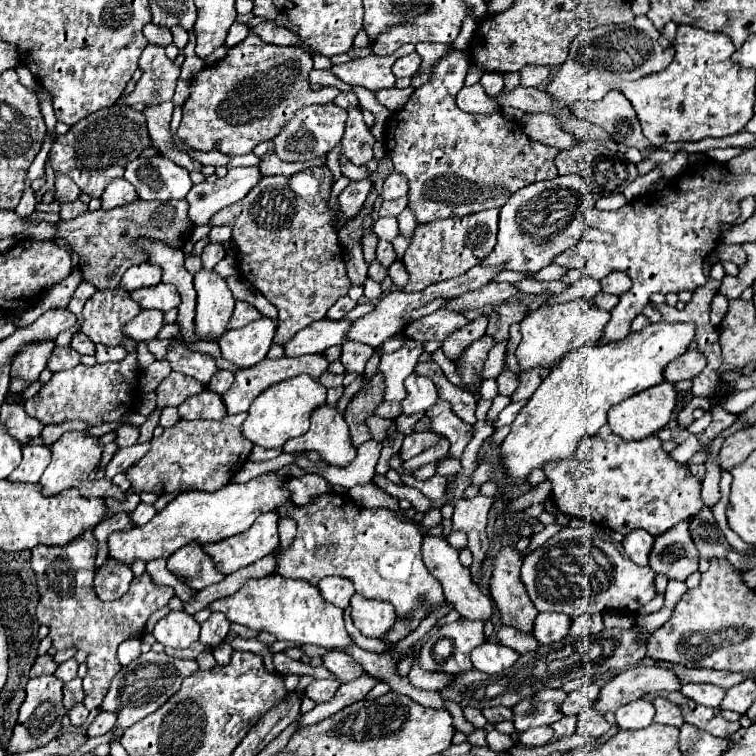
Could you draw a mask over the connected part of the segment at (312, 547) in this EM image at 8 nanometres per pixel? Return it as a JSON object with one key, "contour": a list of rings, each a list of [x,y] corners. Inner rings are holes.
{"contour":[[[332,491],[318,495],[312,503],[302,507],[288,503],[286,507],[278,507],[276,513],[294,519],[298,533],[288,549],[274,549],[276,567],[272,573],[306,579],[312,585],[326,575],[346,577],[354,583],[356,593],[392,603],[400,617],[408,617],[408,613],[420,605],[420,595],[426,595],[430,605],[442,605],[446,601],[438,579],[432,577],[422,561],[422,533],[414,523],[402,521],[392,509],[364,509],[350,497],[340,497],[340,493]]]}

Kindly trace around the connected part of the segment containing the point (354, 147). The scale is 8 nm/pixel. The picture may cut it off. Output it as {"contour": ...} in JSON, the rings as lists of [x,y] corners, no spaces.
{"contour":[[[348,109],[346,133],[342,137],[342,155],[346,155],[354,165],[366,165],[372,159],[374,137],[362,119],[360,109]]]}

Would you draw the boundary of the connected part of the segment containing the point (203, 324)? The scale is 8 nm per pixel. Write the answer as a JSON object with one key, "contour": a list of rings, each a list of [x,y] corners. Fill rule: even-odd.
{"contour":[[[200,269],[194,273],[194,289],[198,295],[198,305],[196,305],[196,333],[210,335],[214,341],[226,333],[226,323],[232,317],[234,311],[234,297],[226,285],[226,281],[214,271],[214,269]]]}

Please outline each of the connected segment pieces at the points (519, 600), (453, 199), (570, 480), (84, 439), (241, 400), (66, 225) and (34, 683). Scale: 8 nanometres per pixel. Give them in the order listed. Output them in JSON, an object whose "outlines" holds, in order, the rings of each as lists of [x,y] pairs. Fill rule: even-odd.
{"outlines":[[[[502,547],[496,553],[490,577],[490,597],[496,601],[504,625],[530,633],[538,611],[520,581],[520,565],[522,555],[516,547]]],[[[450,51],[438,65],[434,65],[432,79],[418,87],[408,103],[396,111],[388,125],[386,125],[386,151],[394,163],[394,171],[404,175],[408,179],[408,199],[410,209],[416,215],[416,221],[420,225],[430,223],[434,219],[450,219],[450,217],[464,217],[470,213],[478,213],[492,207],[502,207],[510,195],[514,195],[518,189],[536,183],[558,177],[554,157],[558,155],[558,149],[546,147],[538,141],[528,139],[528,135],[522,131],[520,123],[512,123],[502,117],[500,111],[492,115],[470,115],[458,109],[456,95],[464,85],[464,75],[468,69],[468,61],[462,55],[462,51]]],[[[604,425],[598,435],[582,439],[578,451],[570,459],[546,463],[542,469],[552,483],[552,499],[562,513],[594,521],[622,535],[634,529],[646,529],[652,537],[658,537],[704,507],[700,481],[690,475],[686,465],[668,457],[656,435],[648,435],[640,441],[626,441]]],[[[66,431],[50,449],[52,449],[52,461],[40,477],[40,485],[42,485],[44,495],[54,495],[54,493],[60,493],[64,489],[76,487],[86,497],[100,497],[100,499],[114,497],[118,501],[126,499],[126,493],[120,491],[118,485],[114,485],[110,479],[104,479],[104,477],[102,479],[90,479],[88,477],[98,467],[98,463],[102,459],[104,447],[100,445],[98,437],[92,437],[86,431]]],[[[302,355],[302,357],[282,357],[282,359],[262,359],[262,363],[246,369],[246,371],[238,371],[236,373],[236,379],[232,383],[232,387],[226,391],[226,395],[222,395],[222,401],[226,403],[226,411],[228,415],[238,415],[238,413],[244,413],[254,397],[258,397],[264,389],[268,389],[270,385],[274,383],[280,383],[284,379],[290,379],[290,377],[296,377],[296,375],[310,375],[312,379],[318,379],[324,371],[328,369],[328,361],[324,355]]],[[[186,199],[158,203],[158,201],[136,201],[122,207],[114,207],[110,211],[88,211],[70,221],[58,221],[54,237],[60,237],[74,249],[80,257],[80,271],[86,283],[94,285],[98,291],[118,289],[118,283],[124,271],[132,265],[140,265],[146,261],[146,253],[136,249],[138,239],[154,239],[162,241],[168,247],[180,249],[192,231],[192,223],[186,217],[188,203]]],[[[54,675],[38,677],[38,679],[28,681],[26,699],[20,707],[20,717],[18,717],[18,723],[14,727],[8,753],[22,753],[22,751],[42,747],[60,733],[60,721],[66,715],[66,709],[62,705],[62,685],[64,683]]]]}

